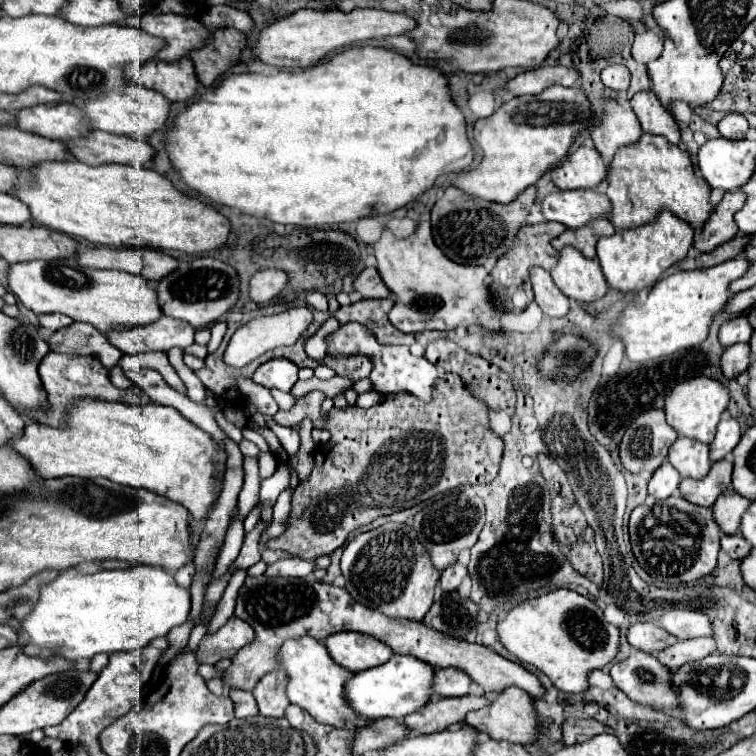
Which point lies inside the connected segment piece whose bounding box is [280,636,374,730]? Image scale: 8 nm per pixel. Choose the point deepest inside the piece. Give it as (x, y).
(316, 683)

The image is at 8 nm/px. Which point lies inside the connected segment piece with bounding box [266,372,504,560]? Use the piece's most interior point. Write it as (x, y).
(421, 449)

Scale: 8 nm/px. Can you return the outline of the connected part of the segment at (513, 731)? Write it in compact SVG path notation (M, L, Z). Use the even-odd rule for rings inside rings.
M508 688L506 692L498 694L498 698L494 698L490 706L480 708L478 712L470 712L466 716L466 724L474 726L480 732L488 732L490 738L494 740L506 740L510 744L520 744L520 746L536 744L540 728L542 728L538 720L538 712L534 708L534 700L518 688Z

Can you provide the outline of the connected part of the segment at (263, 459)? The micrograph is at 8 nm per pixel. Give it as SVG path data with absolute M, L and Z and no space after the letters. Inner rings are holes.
M260 452L258 460L260 460L260 478L272 476L274 470L276 470L276 466L278 466L276 454L272 454L272 452Z

